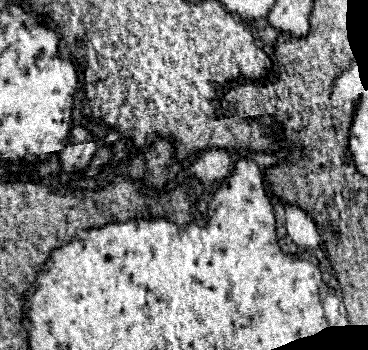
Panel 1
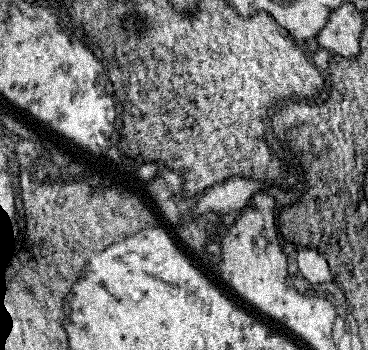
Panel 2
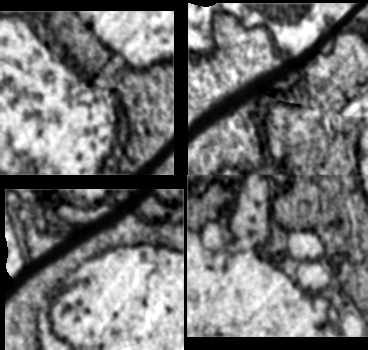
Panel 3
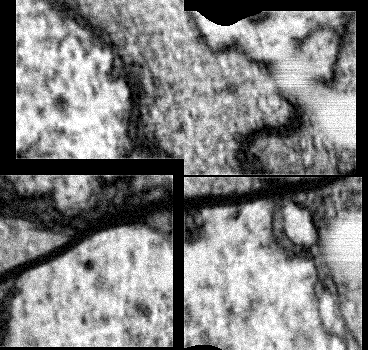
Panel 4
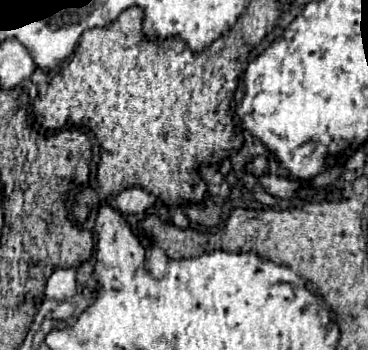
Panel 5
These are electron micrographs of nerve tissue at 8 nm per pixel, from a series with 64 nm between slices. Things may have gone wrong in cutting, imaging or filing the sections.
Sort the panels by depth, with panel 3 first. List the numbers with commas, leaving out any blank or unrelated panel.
3, 5, 2, 1, 4

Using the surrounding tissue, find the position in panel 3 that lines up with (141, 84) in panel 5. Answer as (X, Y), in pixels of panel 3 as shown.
(216, 89)

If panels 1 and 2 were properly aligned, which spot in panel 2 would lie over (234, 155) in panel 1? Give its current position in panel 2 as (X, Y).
(250, 186)

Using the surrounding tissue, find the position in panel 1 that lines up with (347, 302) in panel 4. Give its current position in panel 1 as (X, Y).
(352, 301)

